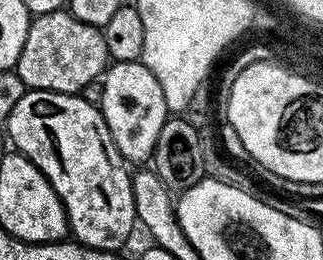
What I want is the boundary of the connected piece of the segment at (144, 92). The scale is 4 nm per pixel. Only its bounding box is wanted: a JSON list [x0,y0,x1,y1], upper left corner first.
[101,60,169,163]

